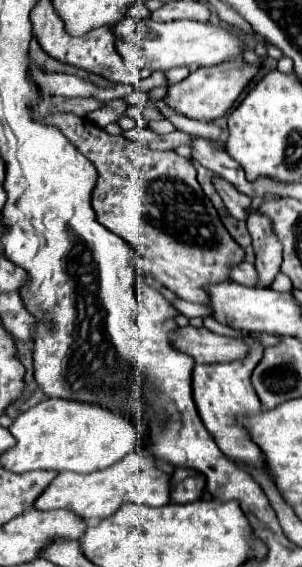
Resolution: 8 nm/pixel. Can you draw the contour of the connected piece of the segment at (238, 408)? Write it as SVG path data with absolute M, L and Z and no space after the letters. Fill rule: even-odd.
M209 325L209 329L217 335L227 335L227 337L235 337L247 343L249 351L245 355L245 359L237 359L233 363L227 365L195 365L193 369L193 399L199 411L199 417L203 421L203 425L207 427L207 431L213 435L217 447L233 461L245 461L253 467L263 469L263 461L261 461L261 451L259 447L249 439L247 431L237 423L237 415L255 415L261 413L261 403L251 387L251 373L255 369L255 365L261 361L263 357L263 345L259 341L255 341L253 337L247 337L243 331L237 329L213 329L213 325Z

